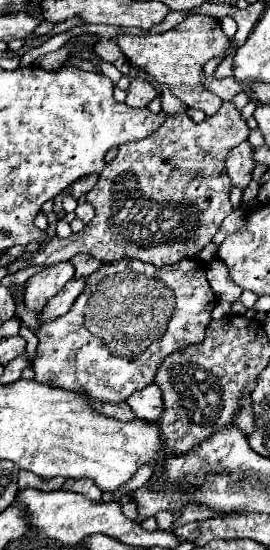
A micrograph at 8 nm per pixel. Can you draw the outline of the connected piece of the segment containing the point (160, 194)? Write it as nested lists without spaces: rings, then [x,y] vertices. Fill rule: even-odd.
[[[222,58],[212,60],[208,66],[204,66],[204,86],[224,100],[216,116],[210,116],[202,124],[196,124],[186,114],[172,114],[154,134],[136,142],[120,144],[116,158],[106,164],[106,168],[100,174],[100,180],[86,194],[86,202],[94,206],[96,216],[90,220],[90,224],[86,224],[82,234],[72,234],[66,240],[54,236],[46,244],[46,248],[32,258],[32,264],[52,266],[58,262],[66,262],[72,256],[84,252],[102,262],[138,258],[154,266],[164,266],[164,264],[176,264],[182,258],[192,258],[200,254],[206,244],[212,242],[224,218],[234,210],[230,204],[232,180],[224,170],[226,156],[234,146],[244,142],[250,134],[246,122],[240,118],[240,110],[236,110],[234,104],[230,102],[234,94],[242,92],[242,84],[236,82],[234,76],[214,78],[214,70],[218,62],[222,62]]]

